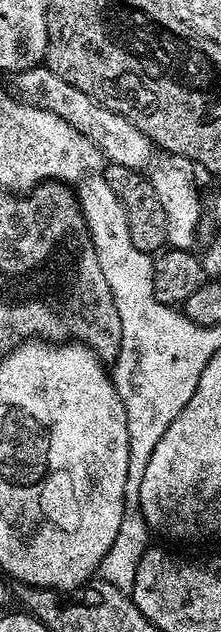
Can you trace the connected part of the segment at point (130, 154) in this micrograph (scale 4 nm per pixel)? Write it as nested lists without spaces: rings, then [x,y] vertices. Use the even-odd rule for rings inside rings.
[[[45,67],[24,69],[17,74],[16,80],[19,91],[17,94],[21,98],[37,108],[43,108],[44,111],[50,111],[67,120],[72,127],[90,137],[113,164],[142,171],[154,160],[156,152],[154,142],[149,141],[129,119],[98,104],[93,97],[84,95],[84,91],[72,87],[72,83],[60,79],[60,75],[56,75],[51,69]]]

